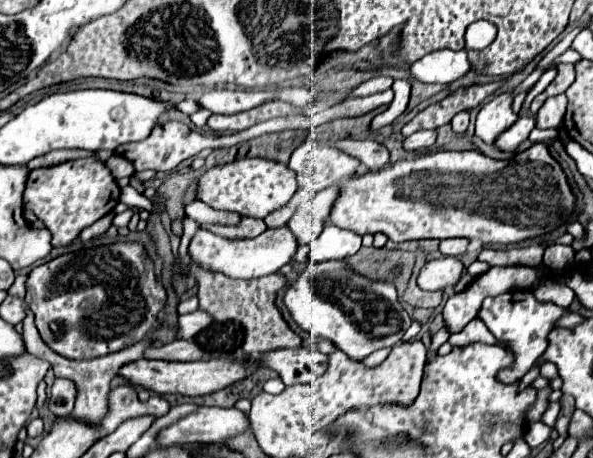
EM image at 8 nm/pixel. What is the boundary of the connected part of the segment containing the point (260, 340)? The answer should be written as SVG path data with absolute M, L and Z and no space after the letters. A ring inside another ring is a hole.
M191 265L189 275L193 275L199 283L199 309L209 313L213 319L217 315L239 315L239 323L245 327L245 343L243 349L247 353L261 353L283 347L299 347L301 337L287 325L279 307L275 305L277 291L287 285L285 275L273 273L257 279L231 279L223 273L203 269L201 265Z

